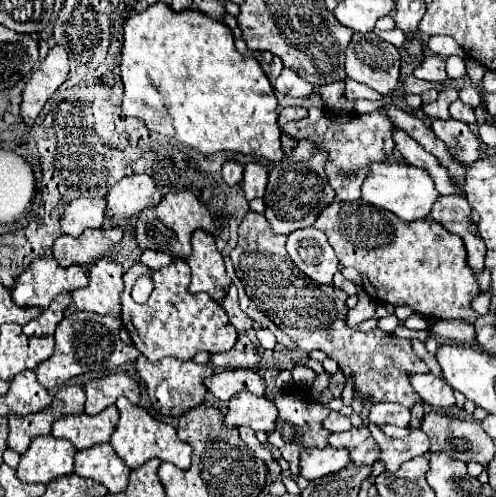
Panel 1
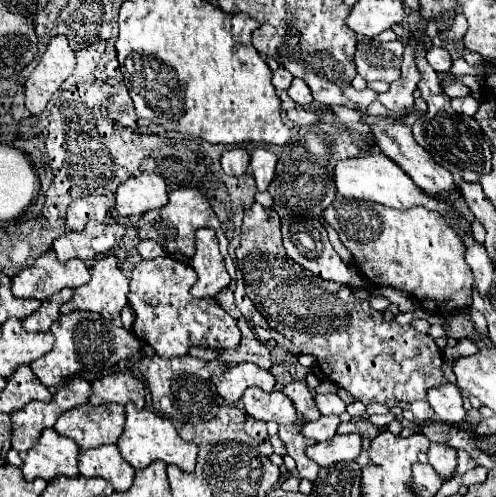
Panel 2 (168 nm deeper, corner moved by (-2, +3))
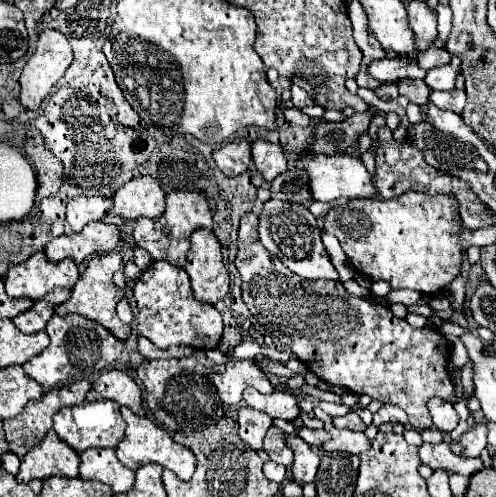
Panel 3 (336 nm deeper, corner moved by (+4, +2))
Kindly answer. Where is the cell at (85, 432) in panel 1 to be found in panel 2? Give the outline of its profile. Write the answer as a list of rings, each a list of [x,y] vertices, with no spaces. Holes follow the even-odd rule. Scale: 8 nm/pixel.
[[[84,404],[66,410],[54,428],[62,436],[72,438],[80,450],[98,448],[102,444],[116,444],[124,432],[124,406]]]

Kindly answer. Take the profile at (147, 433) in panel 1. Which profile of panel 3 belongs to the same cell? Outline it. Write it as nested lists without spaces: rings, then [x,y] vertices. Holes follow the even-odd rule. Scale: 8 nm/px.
[[[120,407],[120,411],[122,411],[122,419],[126,421],[128,427],[126,427],[126,437],[116,447],[116,455],[124,467],[136,471],[142,465],[158,463],[158,465],[174,471],[182,481],[188,481],[192,477],[194,467],[196,467],[196,457],[188,447],[176,443],[168,433],[164,433],[160,427],[156,427],[148,417],[138,417],[128,407]]]

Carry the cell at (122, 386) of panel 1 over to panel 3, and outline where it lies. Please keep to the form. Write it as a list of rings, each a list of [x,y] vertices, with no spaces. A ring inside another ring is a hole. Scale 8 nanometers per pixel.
[[[108,371],[102,373],[92,389],[86,395],[86,401],[100,401],[100,399],[110,399],[116,401],[118,405],[126,405],[128,409],[132,409],[136,415],[144,415],[142,409],[142,391],[136,385],[134,379],[130,379],[126,373],[122,371]]]

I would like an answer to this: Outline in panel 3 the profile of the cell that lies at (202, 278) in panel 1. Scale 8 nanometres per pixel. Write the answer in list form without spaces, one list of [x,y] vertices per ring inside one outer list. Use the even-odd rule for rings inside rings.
[[[196,229],[190,235],[190,251],[184,263],[184,271],[190,275],[192,291],[198,301],[214,305],[230,289],[220,243],[210,229]]]

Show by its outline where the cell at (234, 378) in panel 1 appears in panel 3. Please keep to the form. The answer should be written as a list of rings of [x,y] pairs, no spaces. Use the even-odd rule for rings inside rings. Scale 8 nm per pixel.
[[[232,359],[226,363],[226,369],[222,373],[212,373],[210,375],[218,397],[224,405],[236,405],[242,399],[242,391],[252,385],[260,393],[272,393],[272,383],[268,377],[256,367],[252,361],[238,361]]]

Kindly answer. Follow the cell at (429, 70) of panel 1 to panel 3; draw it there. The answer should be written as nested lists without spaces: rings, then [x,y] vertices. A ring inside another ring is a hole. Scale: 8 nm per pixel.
[[[430,47],[428,51],[418,55],[418,65],[424,71],[430,71],[434,67],[442,67],[442,65],[448,65],[448,63],[450,63],[450,53],[444,51],[444,49],[438,49],[438,47]]]

